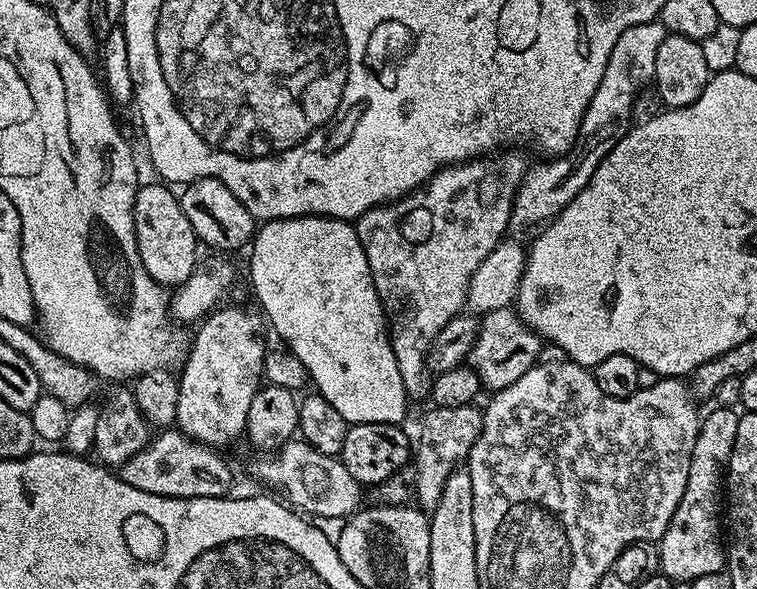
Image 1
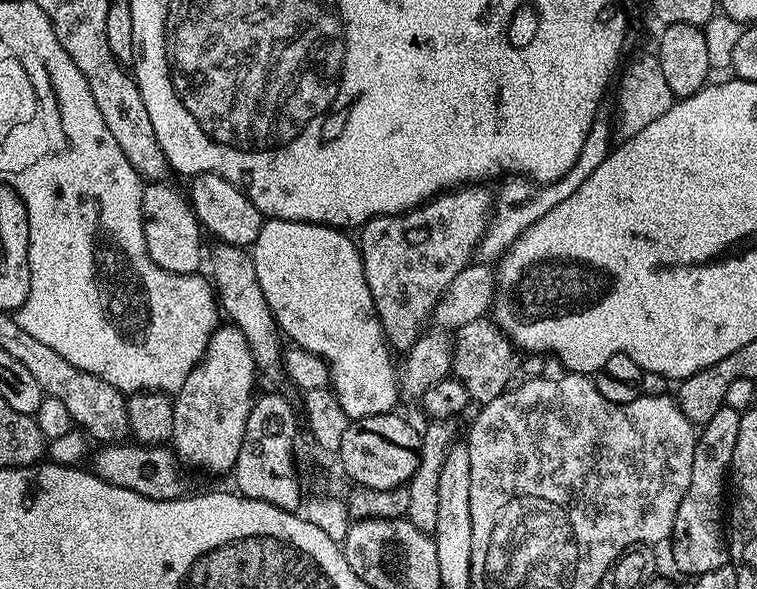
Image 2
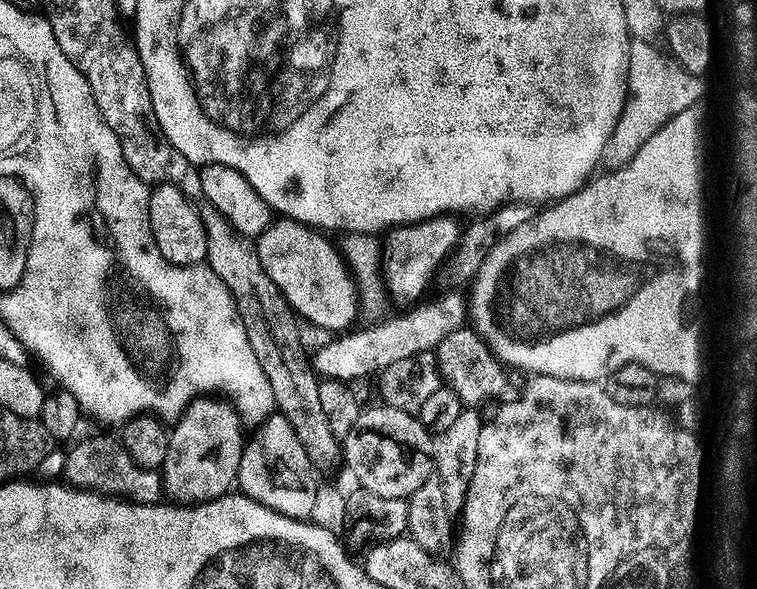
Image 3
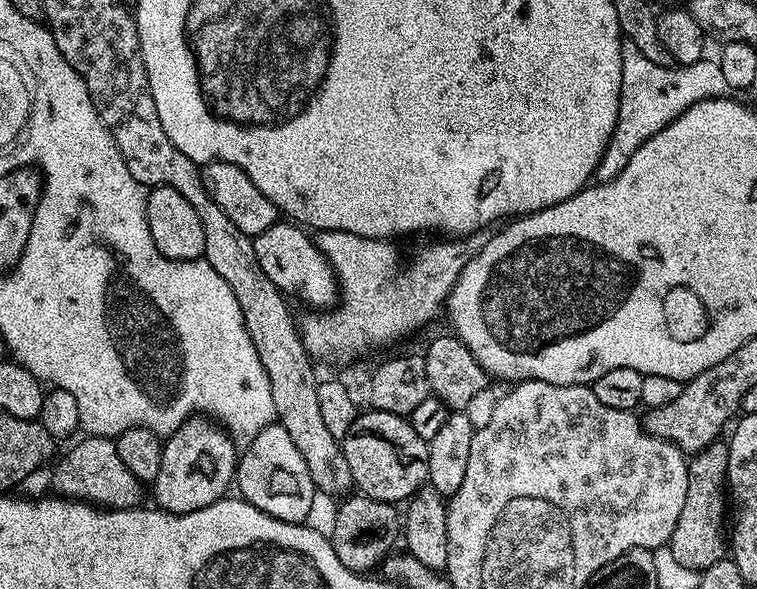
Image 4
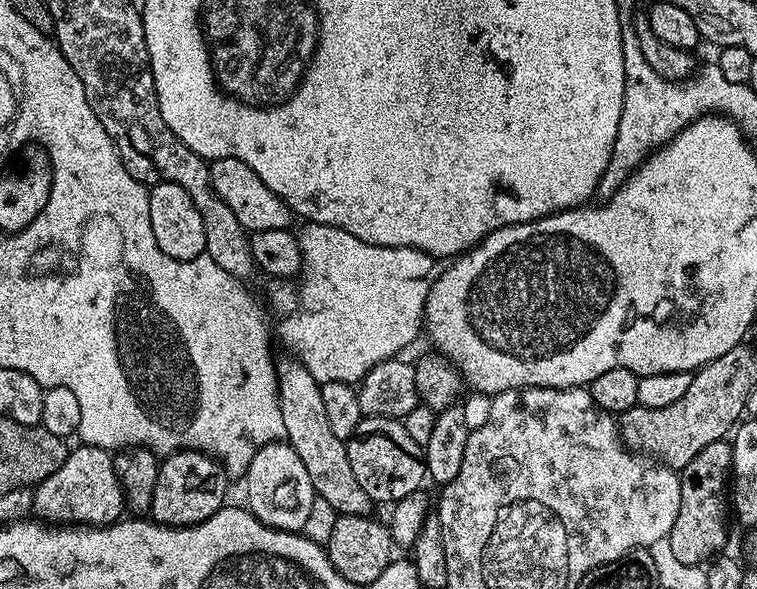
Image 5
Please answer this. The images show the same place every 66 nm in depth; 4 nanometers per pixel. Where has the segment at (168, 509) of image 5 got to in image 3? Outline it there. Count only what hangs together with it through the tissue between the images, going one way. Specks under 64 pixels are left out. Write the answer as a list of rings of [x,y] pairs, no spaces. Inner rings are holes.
[[[205,394],[195,400],[192,400],[188,407],[184,410],[184,415],[179,420],[175,421],[171,425],[168,434],[168,449],[166,450],[166,458],[162,465],[162,492],[165,497],[171,503],[178,504],[181,506],[187,506],[189,504],[204,504],[208,500],[217,500],[220,496],[229,495],[230,489],[237,483],[237,476],[239,474],[239,460],[242,458],[246,436],[242,431],[242,425],[240,422],[240,416],[237,414],[235,408],[232,407],[231,403],[224,398],[213,398],[211,395]]]

